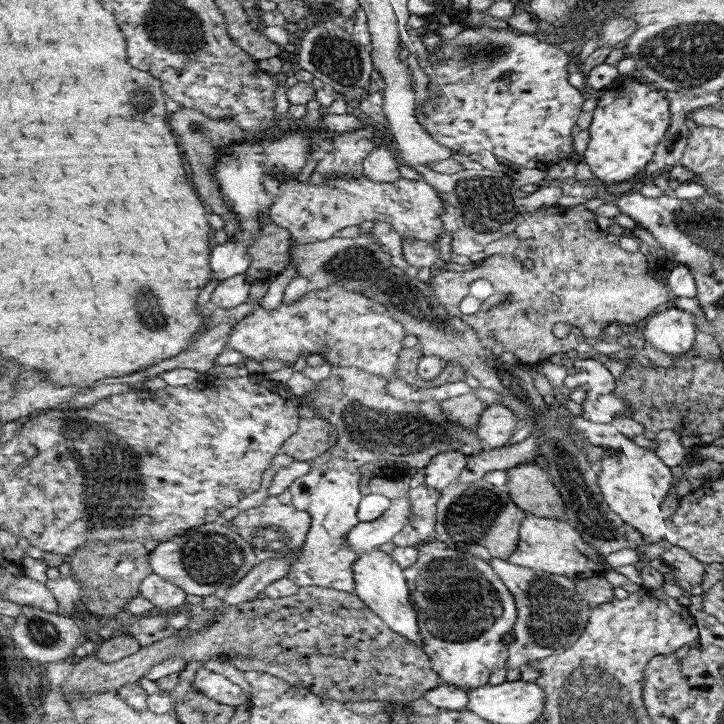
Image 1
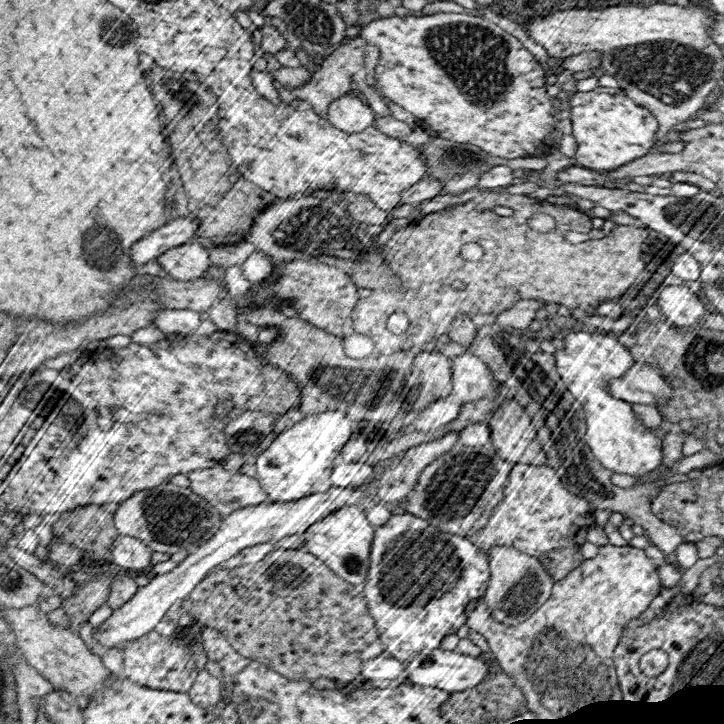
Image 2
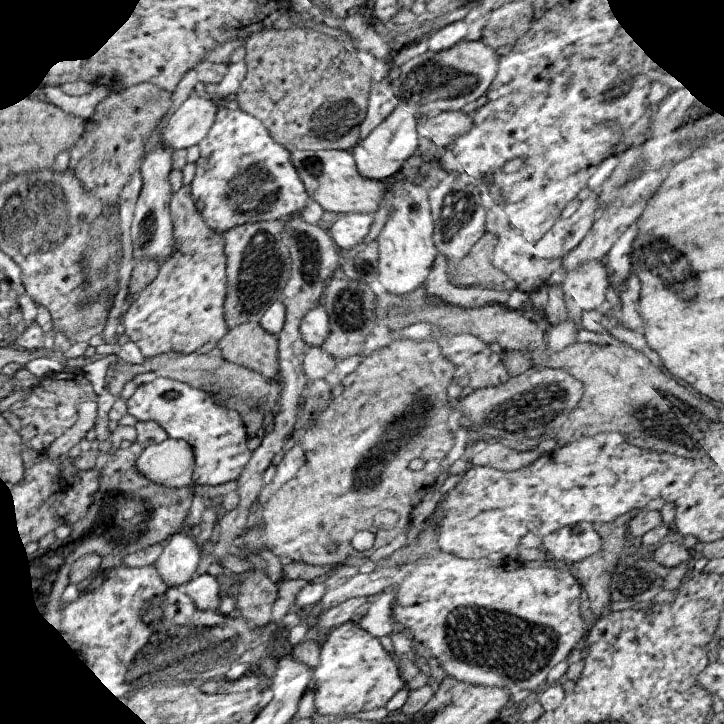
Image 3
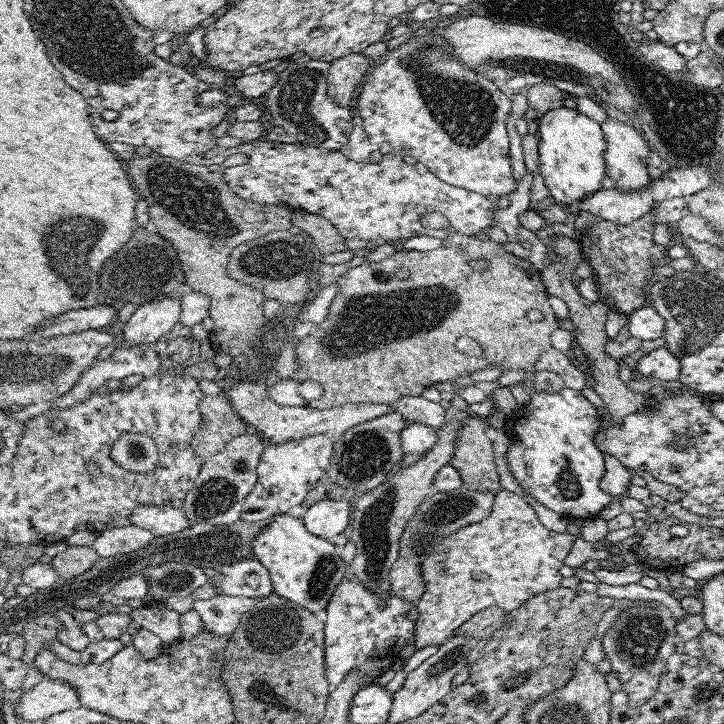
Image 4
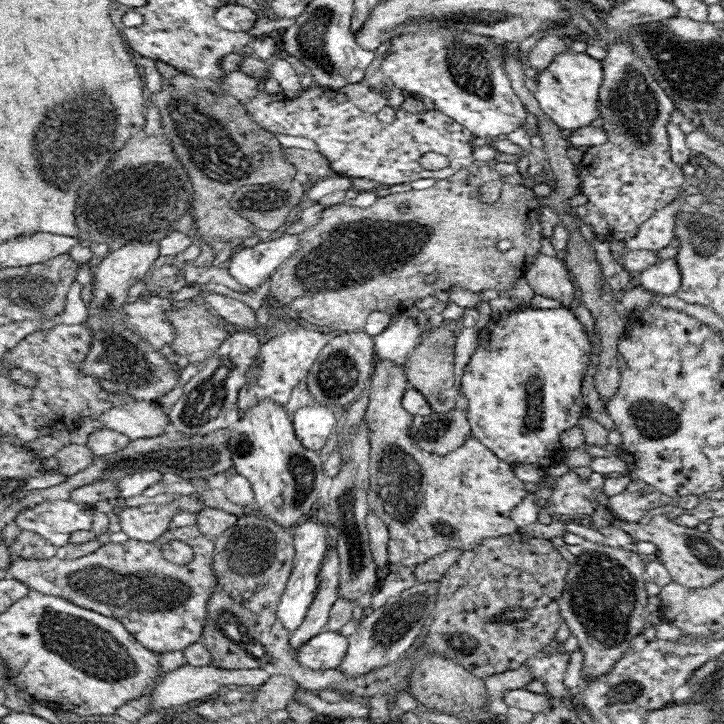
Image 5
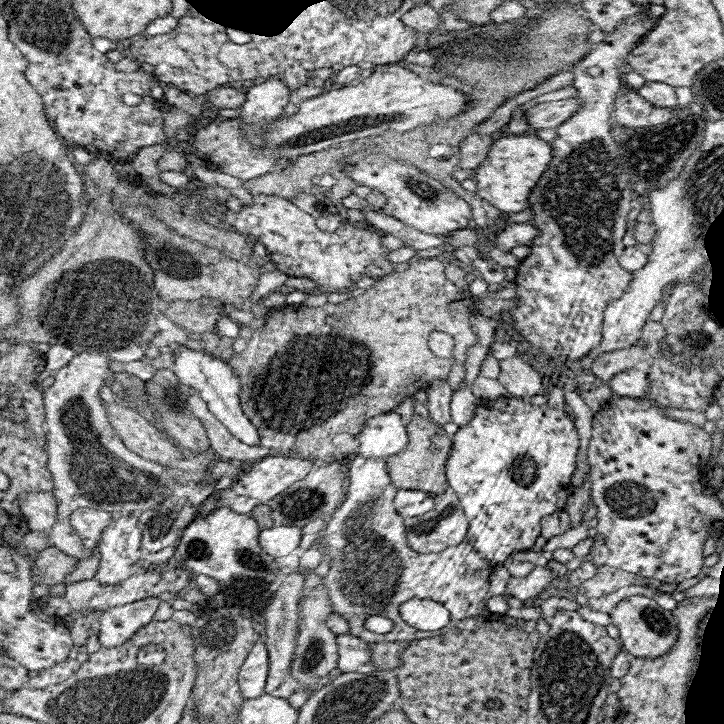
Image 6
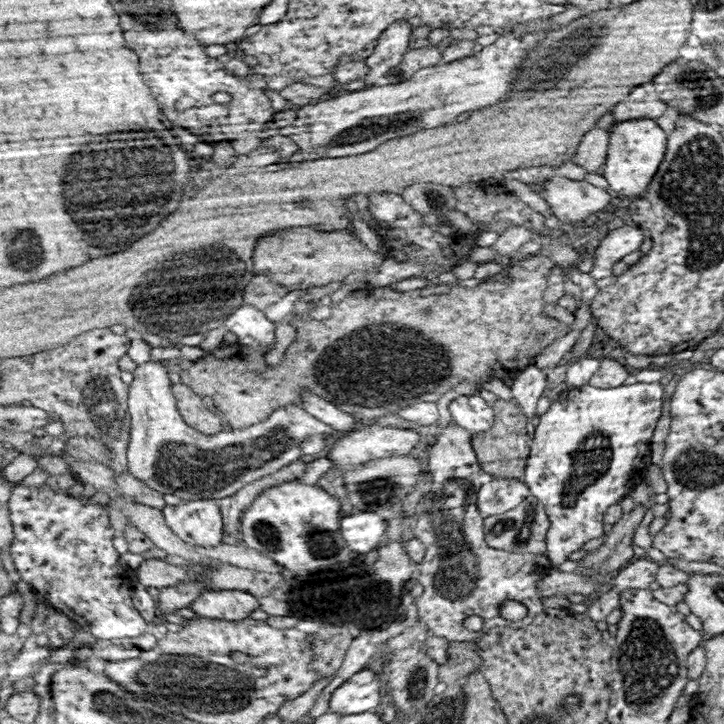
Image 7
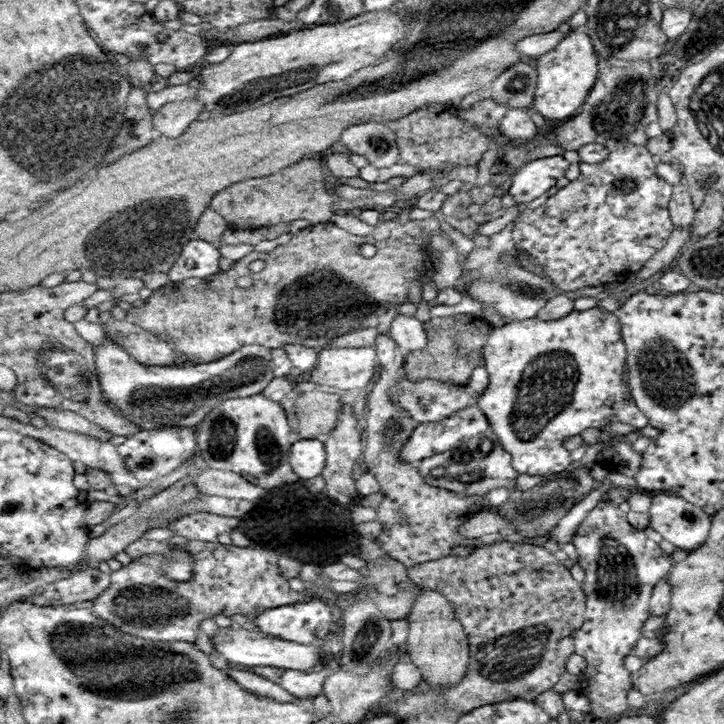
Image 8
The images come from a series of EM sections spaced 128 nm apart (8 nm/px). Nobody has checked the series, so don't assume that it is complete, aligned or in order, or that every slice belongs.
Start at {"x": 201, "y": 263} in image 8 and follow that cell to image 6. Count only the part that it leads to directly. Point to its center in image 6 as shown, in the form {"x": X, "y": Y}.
{"x": 217, "y": 384}

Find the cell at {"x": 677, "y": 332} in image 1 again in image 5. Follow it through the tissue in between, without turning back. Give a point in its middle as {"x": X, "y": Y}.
{"x": 666, "y": 278}

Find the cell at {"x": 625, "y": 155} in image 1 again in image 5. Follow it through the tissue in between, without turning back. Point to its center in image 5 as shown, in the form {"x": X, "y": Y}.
{"x": 568, "y": 93}

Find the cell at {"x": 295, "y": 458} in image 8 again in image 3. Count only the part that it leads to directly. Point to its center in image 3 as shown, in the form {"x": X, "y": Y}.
{"x": 347, "y": 231}

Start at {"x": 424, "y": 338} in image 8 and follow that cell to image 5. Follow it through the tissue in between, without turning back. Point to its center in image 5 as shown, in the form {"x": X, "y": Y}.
{"x": 401, "y": 339}

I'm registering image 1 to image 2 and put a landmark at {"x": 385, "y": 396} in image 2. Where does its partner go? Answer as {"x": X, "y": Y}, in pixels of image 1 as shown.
{"x": 404, "y": 436}

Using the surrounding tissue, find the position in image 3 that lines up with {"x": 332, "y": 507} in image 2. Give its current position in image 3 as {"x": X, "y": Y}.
{"x": 348, "y": 192}

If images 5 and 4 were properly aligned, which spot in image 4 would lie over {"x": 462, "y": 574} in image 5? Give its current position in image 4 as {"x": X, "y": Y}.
{"x": 488, "y": 635}

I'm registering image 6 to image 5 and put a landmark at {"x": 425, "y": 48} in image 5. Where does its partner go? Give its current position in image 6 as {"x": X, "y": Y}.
{"x": 360, "y": 149}

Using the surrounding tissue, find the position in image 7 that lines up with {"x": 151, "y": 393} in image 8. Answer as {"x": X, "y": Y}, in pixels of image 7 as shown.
{"x": 184, "y": 455}

